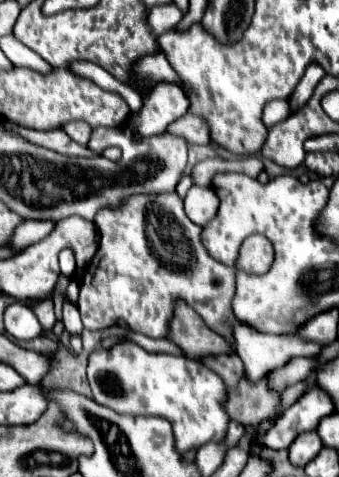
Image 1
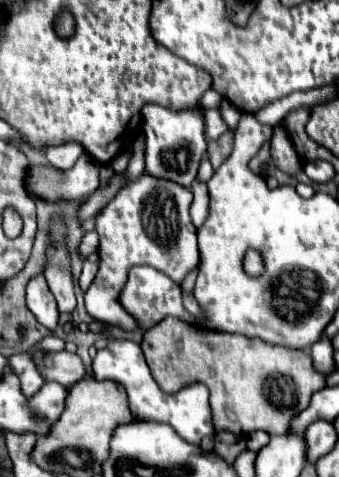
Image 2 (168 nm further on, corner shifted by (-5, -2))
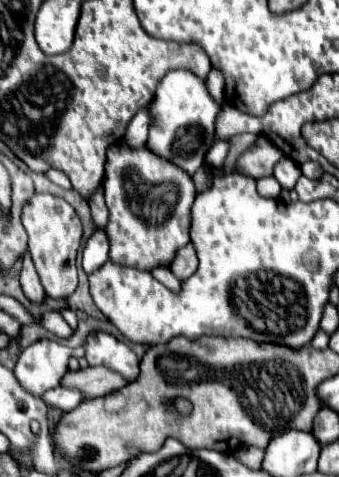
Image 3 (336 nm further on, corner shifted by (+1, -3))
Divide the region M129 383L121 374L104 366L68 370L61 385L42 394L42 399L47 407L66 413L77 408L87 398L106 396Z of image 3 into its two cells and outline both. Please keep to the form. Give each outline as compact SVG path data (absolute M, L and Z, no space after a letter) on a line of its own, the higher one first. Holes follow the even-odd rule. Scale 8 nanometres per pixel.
M104 366L88 367L84 370L66 371L62 386L74 388L83 393L87 398L106 396L116 389L124 388L130 381L125 377Z
M60 385L42 394L42 399L47 407L57 408L66 413L77 408L87 397L74 388Z

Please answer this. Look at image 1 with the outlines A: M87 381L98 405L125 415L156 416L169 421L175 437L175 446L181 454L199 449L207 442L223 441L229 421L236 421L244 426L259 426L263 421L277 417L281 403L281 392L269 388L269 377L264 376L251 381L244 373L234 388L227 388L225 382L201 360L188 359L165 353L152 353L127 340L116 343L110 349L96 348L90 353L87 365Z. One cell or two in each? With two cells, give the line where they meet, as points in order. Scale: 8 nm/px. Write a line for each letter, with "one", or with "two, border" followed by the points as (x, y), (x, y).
A: two, border (227, 388), (222, 408), (231, 420)

